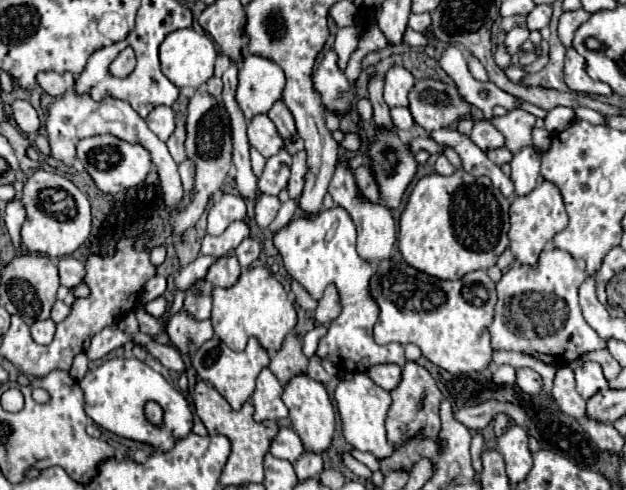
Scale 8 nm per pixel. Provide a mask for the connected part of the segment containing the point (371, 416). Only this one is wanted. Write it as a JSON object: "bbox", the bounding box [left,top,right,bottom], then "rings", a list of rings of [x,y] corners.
{"bbox":[334,374,394,460],"rings":[[[354,374],[352,380],[340,382],[336,386],[334,400],[336,400],[336,406],[338,406],[338,414],[342,418],[342,434],[344,434],[348,444],[352,444],[356,450],[372,452],[378,460],[386,458],[386,456],[390,456],[394,452],[394,448],[386,440],[386,428],[384,428],[386,412],[388,412],[388,408],[392,404],[392,398],[390,398],[390,394],[386,390],[376,386],[364,374]]]}

